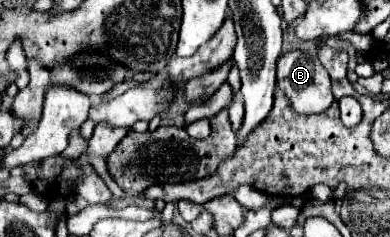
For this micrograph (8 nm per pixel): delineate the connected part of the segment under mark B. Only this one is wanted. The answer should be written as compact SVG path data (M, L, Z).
M312 45L306 51L288 51L278 59L278 89L282 89L288 99L292 101L292 107L296 113L322 113L322 109L328 109L334 101L330 93L330 77L326 69L322 67L318 59L318 47Z

